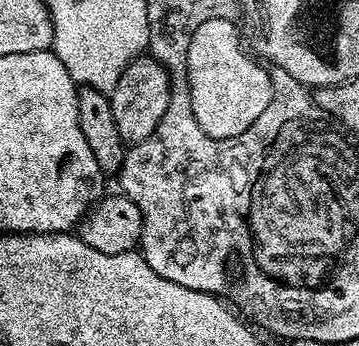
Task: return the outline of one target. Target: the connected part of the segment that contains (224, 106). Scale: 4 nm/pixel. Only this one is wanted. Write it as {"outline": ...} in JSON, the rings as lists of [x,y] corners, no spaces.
{"outline":[[[210,18],[200,22],[190,35],[188,48],[186,50],[185,68],[186,81],[189,84],[189,102],[192,104],[193,118],[200,130],[213,140],[233,140],[252,126],[264,112],[268,102],[271,101],[271,90],[273,81],[269,80],[268,71],[263,65],[258,66],[255,59],[242,50],[241,31],[237,30],[237,23],[228,19]]]}

